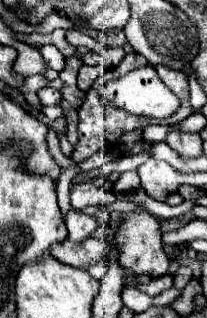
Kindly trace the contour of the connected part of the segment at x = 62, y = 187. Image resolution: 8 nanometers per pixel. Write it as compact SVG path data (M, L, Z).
M77 165L69 168L61 168L61 175L56 183L56 190L58 205L64 218L66 213L71 209L70 188L72 180L80 172L81 170Z

